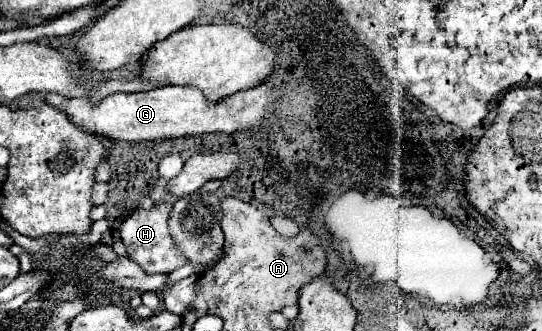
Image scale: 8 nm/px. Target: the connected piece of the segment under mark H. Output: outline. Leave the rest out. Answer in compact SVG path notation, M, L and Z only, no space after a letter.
M157 200L149 210L133 210L131 216L127 216L121 224L119 224L119 234L121 240L131 256L133 262L137 262L147 274L171 274L173 270L181 268L185 264L181 250L177 248L177 244L173 242L171 234L169 234L169 214L171 214L173 204L167 200Z

